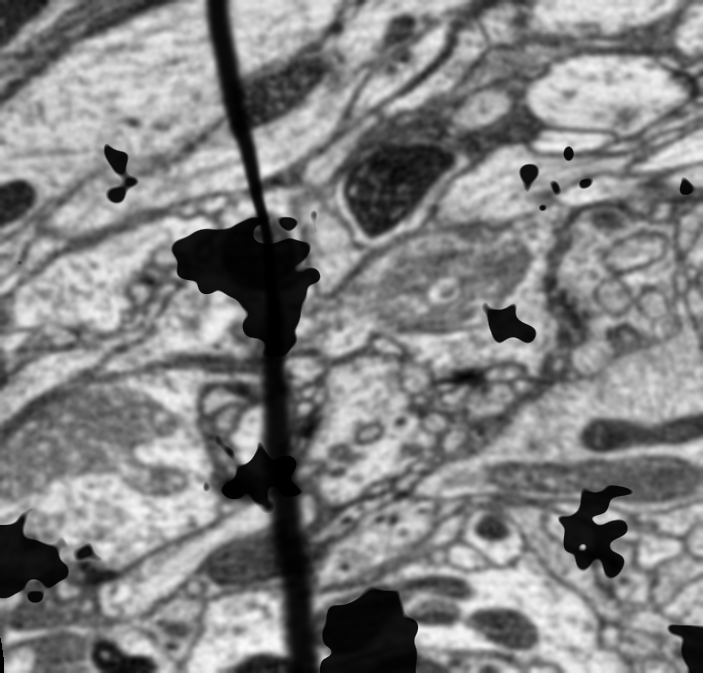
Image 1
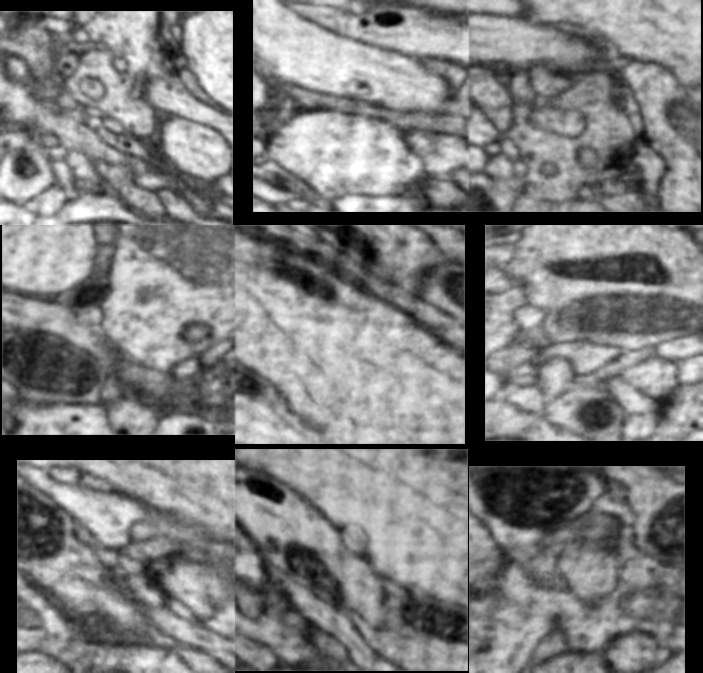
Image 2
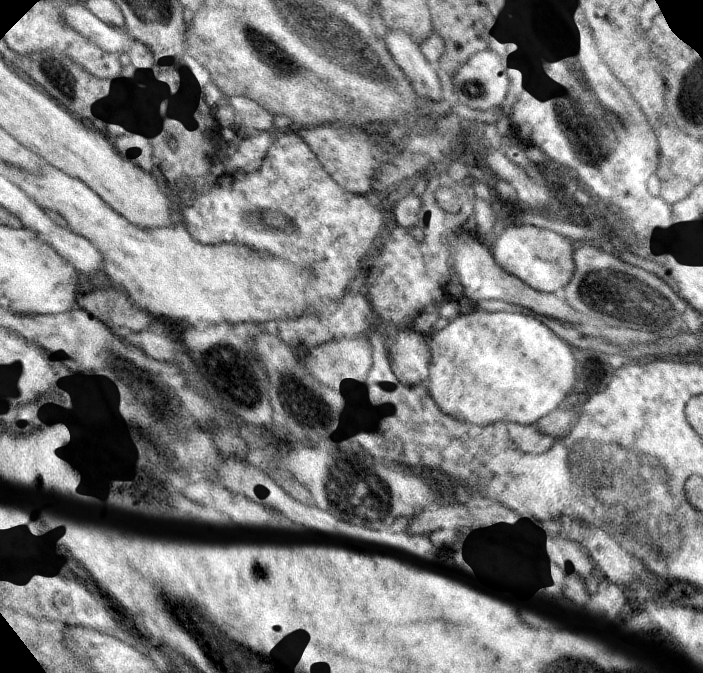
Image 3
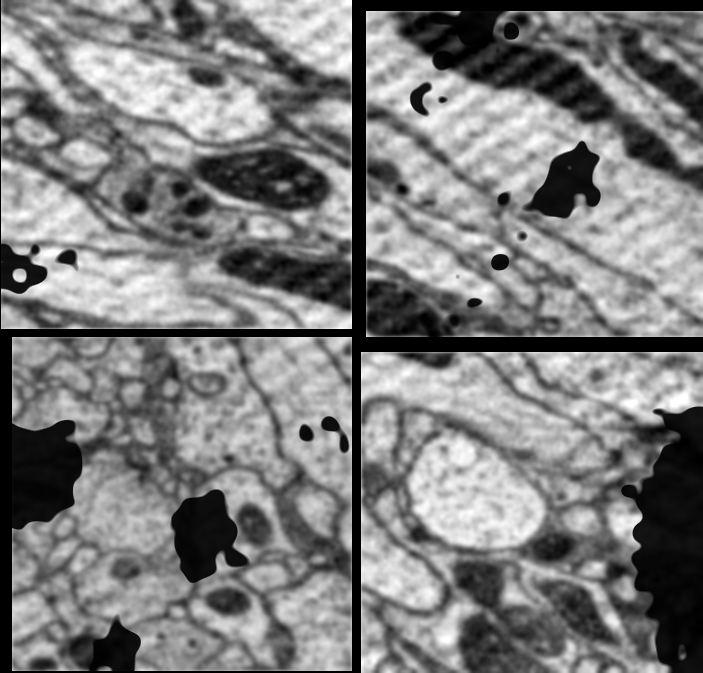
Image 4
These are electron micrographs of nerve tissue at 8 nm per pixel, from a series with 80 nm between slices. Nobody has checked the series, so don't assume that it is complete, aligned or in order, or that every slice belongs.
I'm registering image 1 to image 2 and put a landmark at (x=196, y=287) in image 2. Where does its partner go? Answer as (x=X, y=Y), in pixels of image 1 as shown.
(x=98, y=468)

